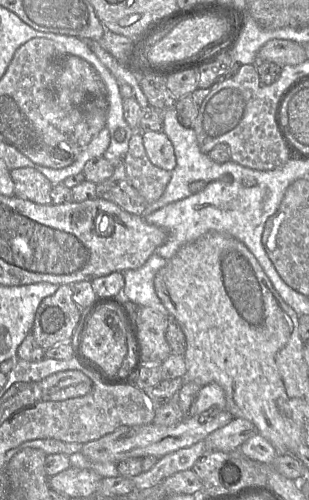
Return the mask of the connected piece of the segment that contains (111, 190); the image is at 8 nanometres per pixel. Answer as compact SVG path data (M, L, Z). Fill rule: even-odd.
M124 161L116 165L109 179L97 184L96 194L97 198L113 202L122 210L137 216L145 216L149 205L129 182Z

